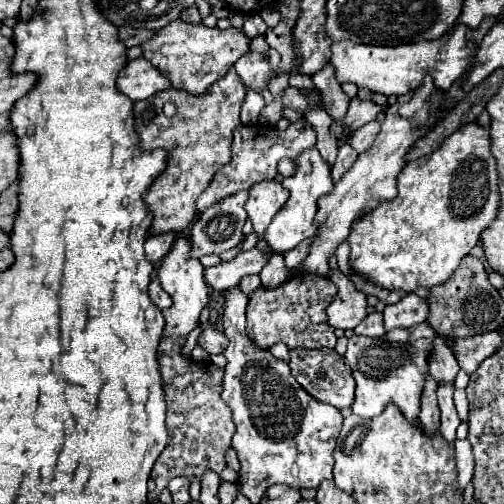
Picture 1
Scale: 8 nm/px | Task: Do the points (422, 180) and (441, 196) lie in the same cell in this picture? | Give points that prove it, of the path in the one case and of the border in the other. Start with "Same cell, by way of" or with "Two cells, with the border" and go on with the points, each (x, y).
Same cell, by way of (437, 188)

